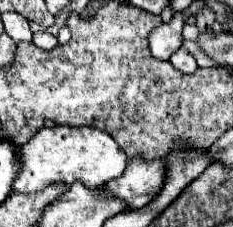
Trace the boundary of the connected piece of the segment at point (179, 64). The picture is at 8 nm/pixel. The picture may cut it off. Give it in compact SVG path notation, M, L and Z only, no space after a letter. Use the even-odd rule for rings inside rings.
M177 49L173 55L171 55L171 65L175 67L175 69L179 69L179 71L183 71L183 73L195 73L195 69L197 69L197 61L195 61L195 57L187 51L187 49Z

